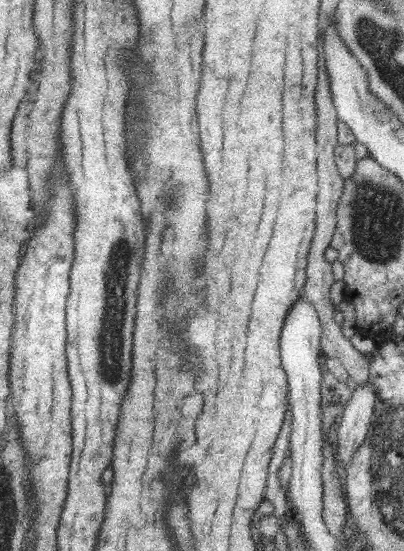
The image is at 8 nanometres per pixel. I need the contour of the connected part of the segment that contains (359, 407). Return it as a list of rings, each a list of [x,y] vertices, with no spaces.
[[[367,381],[355,387],[343,410],[337,434],[337,462],[345,469],[369,433],[377,400],[375,385]]]

